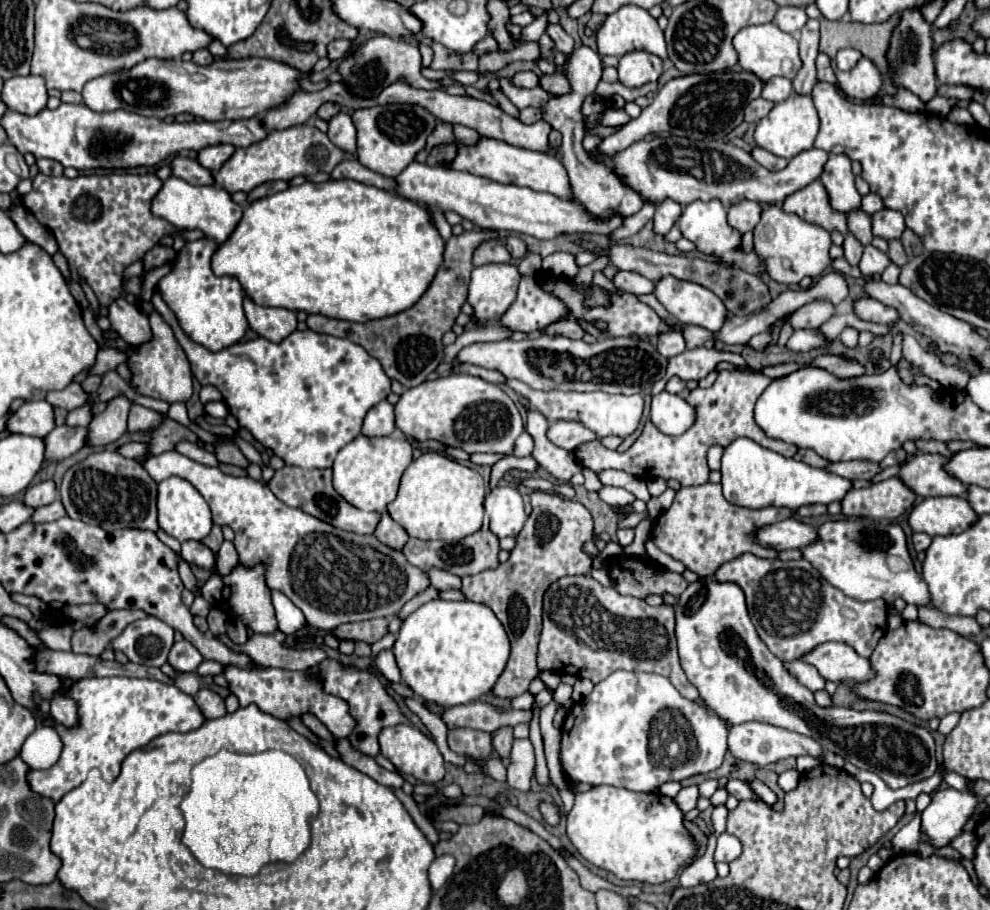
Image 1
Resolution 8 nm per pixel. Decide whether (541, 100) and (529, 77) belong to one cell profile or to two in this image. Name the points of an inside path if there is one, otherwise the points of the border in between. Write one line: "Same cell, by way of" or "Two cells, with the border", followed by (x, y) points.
Two cells, with the border (510, 80), (510, 82), (512, 82), (512, 84), (514, 84), (514, 86), (517, 86), (518, 88), (533, 89), (541, 84)

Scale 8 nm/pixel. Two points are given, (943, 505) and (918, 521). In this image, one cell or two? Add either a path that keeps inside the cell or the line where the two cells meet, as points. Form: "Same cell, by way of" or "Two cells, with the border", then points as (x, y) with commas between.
Same cell, by way of (938, 519), (923, 515)

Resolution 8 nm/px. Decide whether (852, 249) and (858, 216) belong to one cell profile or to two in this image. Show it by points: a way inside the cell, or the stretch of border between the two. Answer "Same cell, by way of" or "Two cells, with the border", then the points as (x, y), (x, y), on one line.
Two cells, with the border (849, 233), (852, 233), (860, 241), (860, 244), (863, 247)

